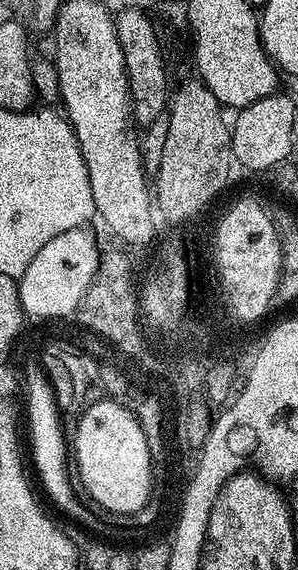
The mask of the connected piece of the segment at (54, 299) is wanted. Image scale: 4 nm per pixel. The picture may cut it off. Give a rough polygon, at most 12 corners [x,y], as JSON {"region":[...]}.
{"region":[[89,228],[47,240],[18,281],[26,315],[76,315],[101,263]]}

